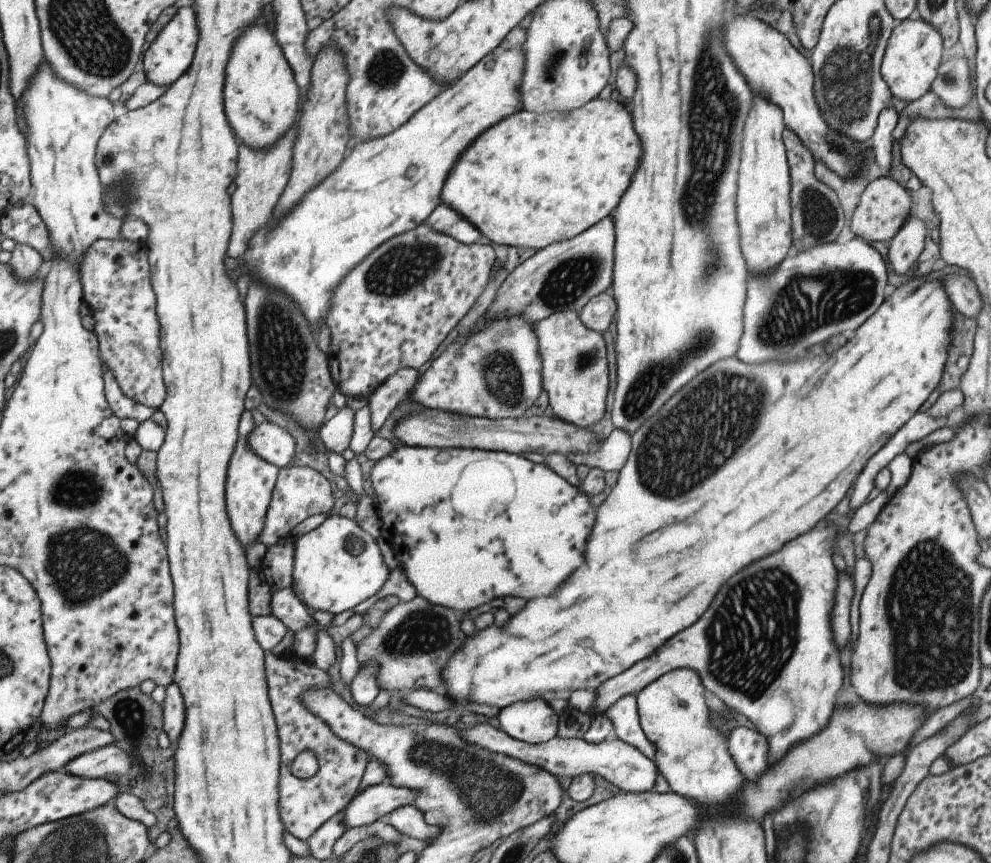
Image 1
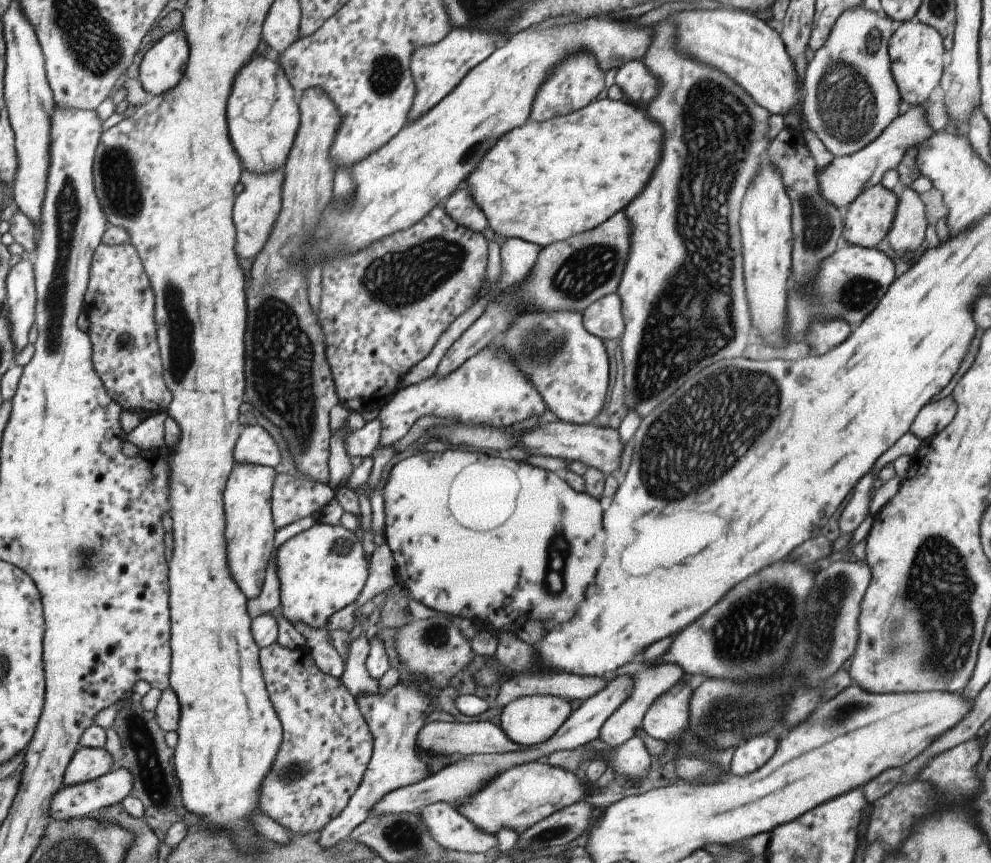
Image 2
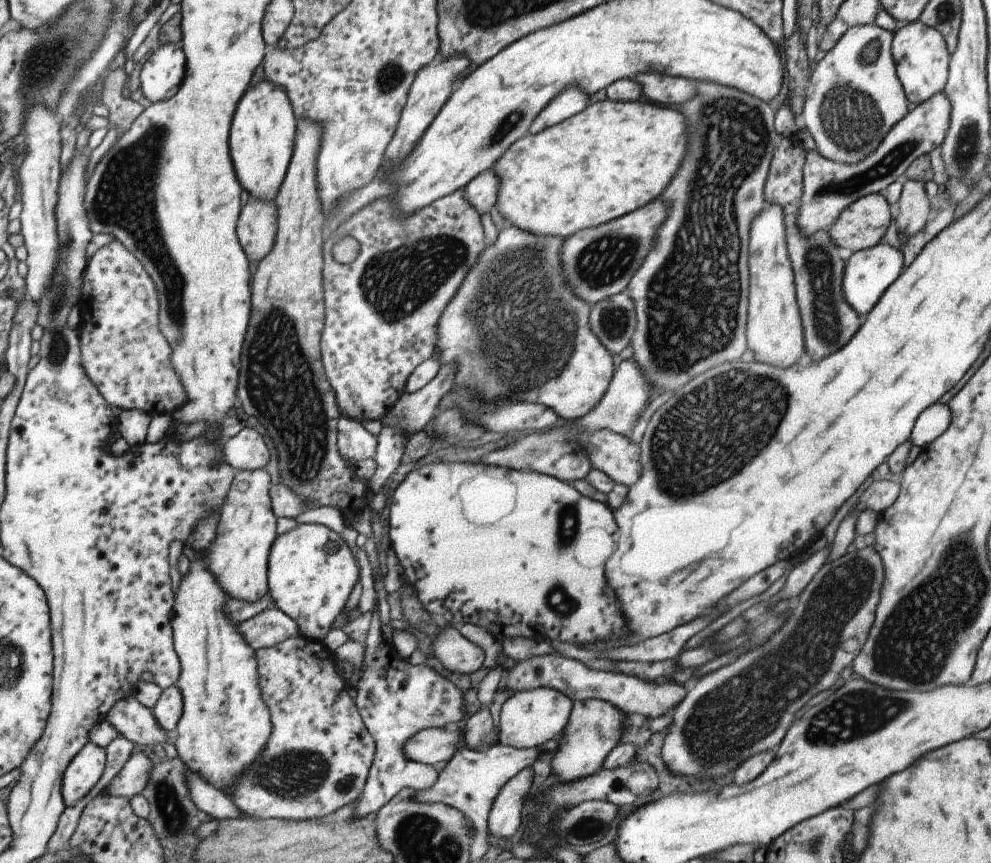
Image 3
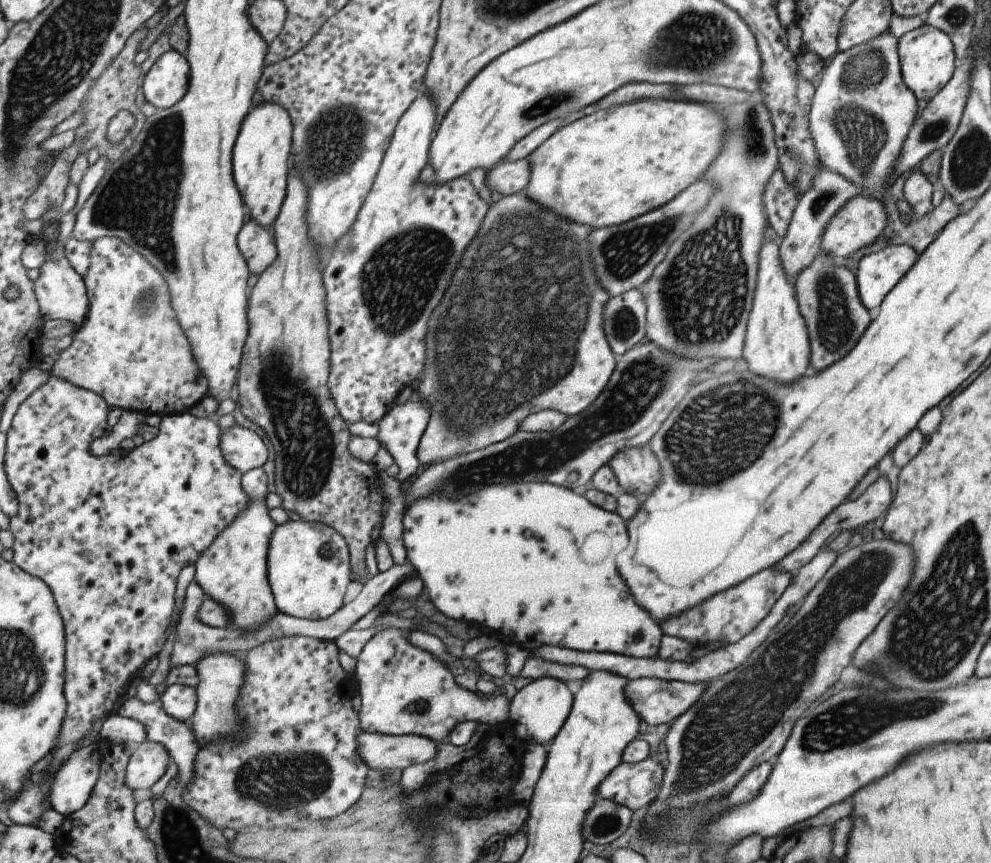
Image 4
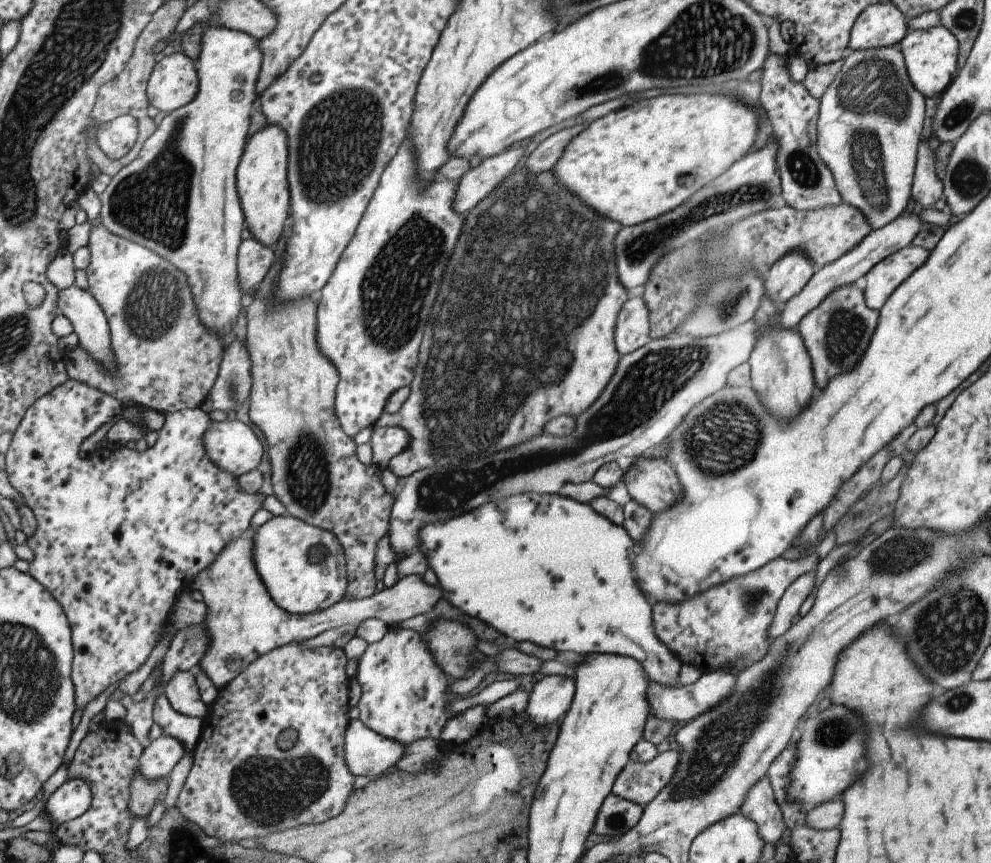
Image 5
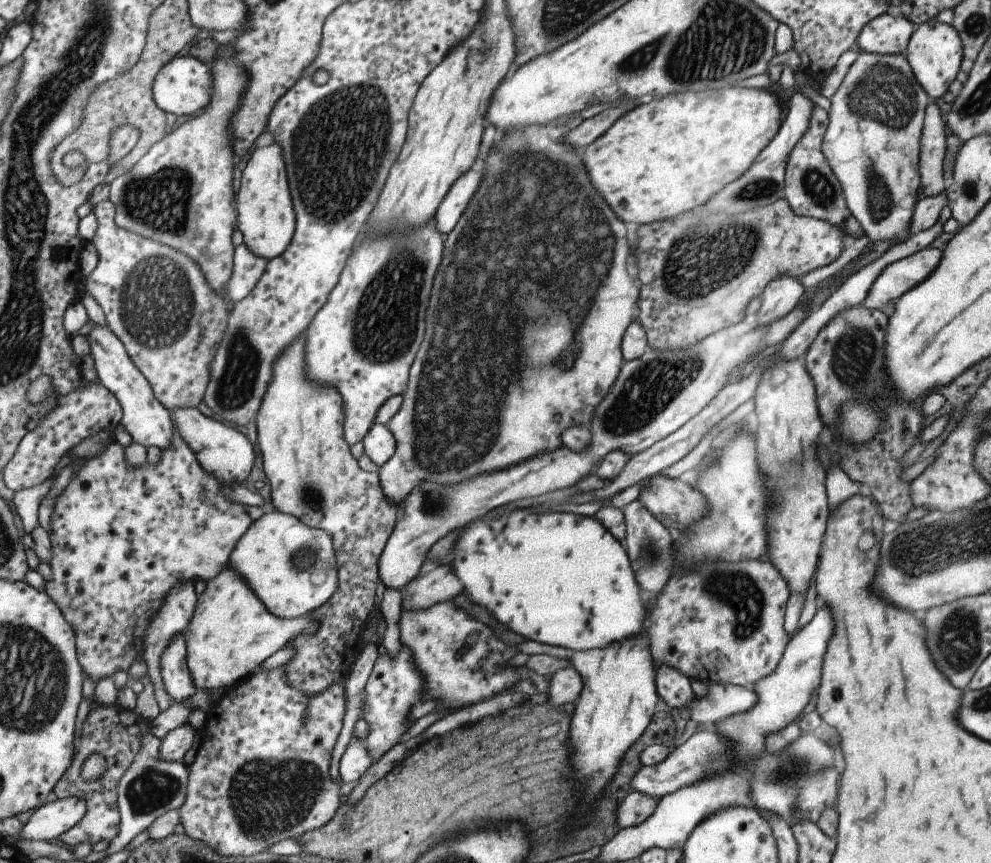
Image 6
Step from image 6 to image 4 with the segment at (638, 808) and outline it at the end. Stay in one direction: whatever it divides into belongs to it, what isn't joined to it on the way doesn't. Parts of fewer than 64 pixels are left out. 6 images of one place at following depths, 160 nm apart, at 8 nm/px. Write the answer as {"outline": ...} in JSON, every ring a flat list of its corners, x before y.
{"outline":[[598,794,592,807,585,813,581,836,593,844,609,844,629,826,632,811]]}

